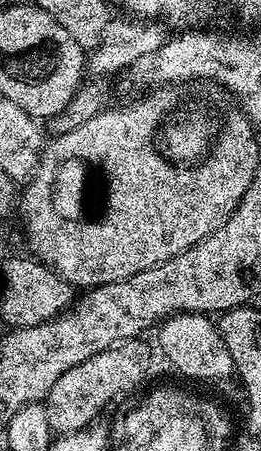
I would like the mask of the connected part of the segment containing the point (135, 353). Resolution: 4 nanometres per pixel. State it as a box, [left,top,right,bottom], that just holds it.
[44,339,150,435]

